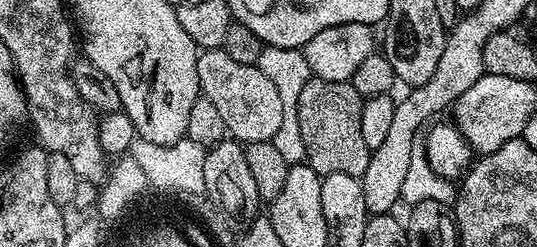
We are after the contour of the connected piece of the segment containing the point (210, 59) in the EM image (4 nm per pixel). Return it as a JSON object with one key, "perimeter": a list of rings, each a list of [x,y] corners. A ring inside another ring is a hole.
{"perimeter":[[[204,49],[196,56],[200,94],[218,108],[231,138],[249,143],[273,142],[282,129],[282,97],[266,73],[250,65],[238,65],[230,53],[222,49]]]}

